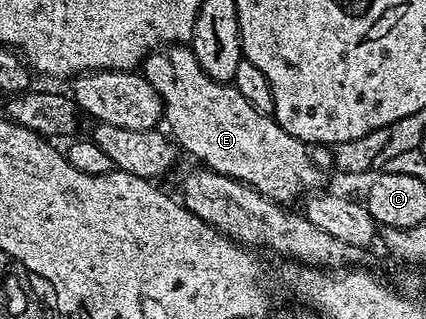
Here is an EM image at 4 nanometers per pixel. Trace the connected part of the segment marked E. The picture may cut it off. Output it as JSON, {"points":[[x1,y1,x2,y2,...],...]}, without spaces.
{"points":[[163,45,150,52,140,67,141,74,156,89,162,98,162,113,165,126,172,136,173,142,183,152,198,158,199,164,205,165,209,170,232,177,241,183,247,183,274,203,290,205,297,195,305,196,313,192,322,183,322,175,318,167,306,156,307,144,301,143,292,133,288,133,270,115,261,115,240,93,229,83,218,83,210,79,204,69,196,61,193,51,186,45]]}

